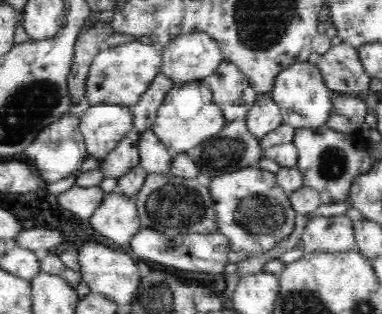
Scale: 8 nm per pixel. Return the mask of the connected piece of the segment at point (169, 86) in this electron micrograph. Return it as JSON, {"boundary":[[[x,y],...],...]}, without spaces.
{"boundary":[[[161,74],[156,77],[153,85],[146,91],[145,95],[138,101],[136,107],[132,107],[130,112],[133,116],[133,129],[139,132],[152,130],[156,121],[158,110],[166,97],[176,85]]]}

